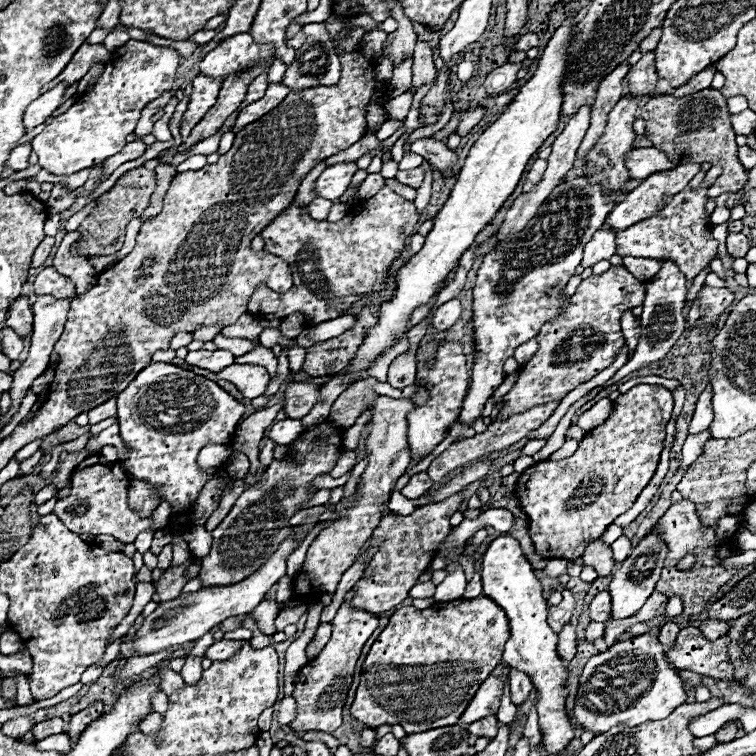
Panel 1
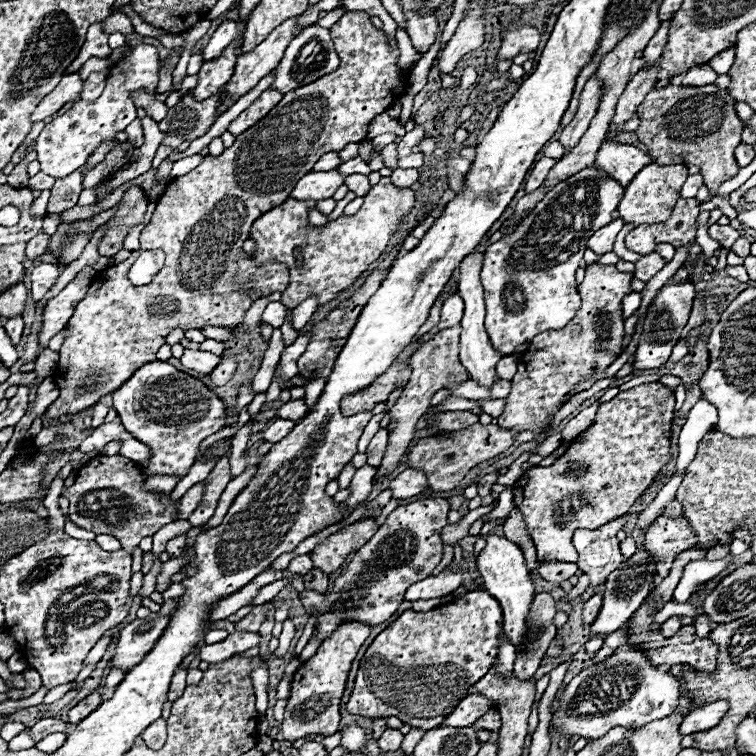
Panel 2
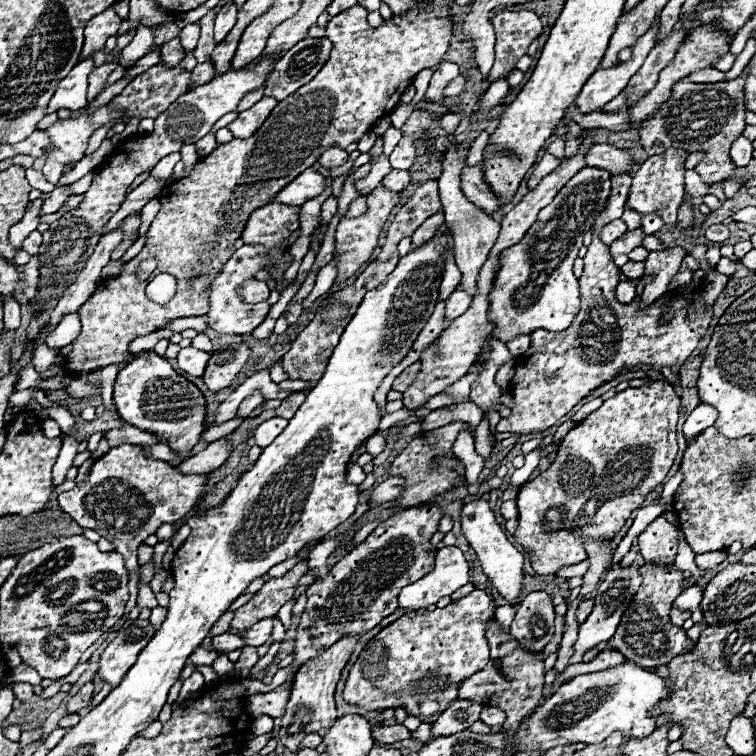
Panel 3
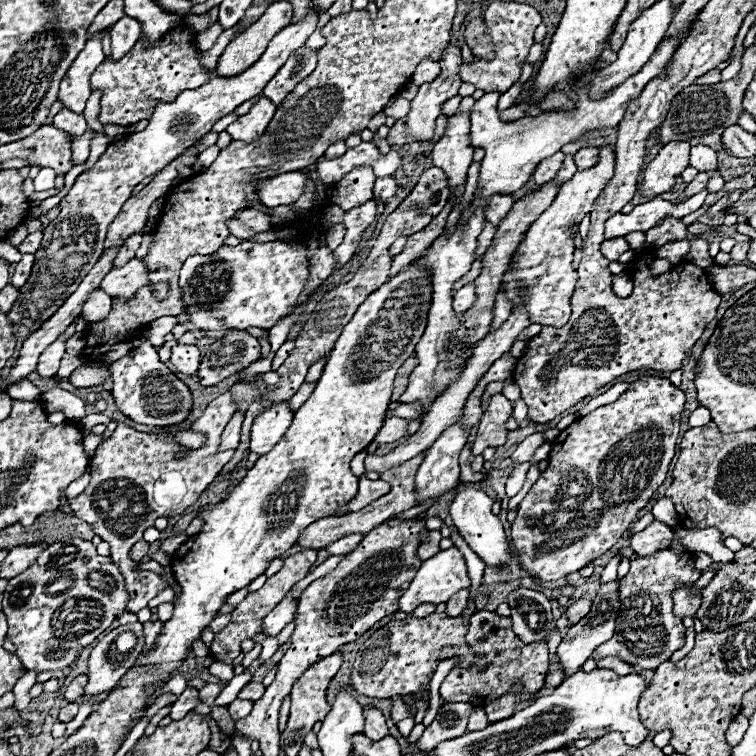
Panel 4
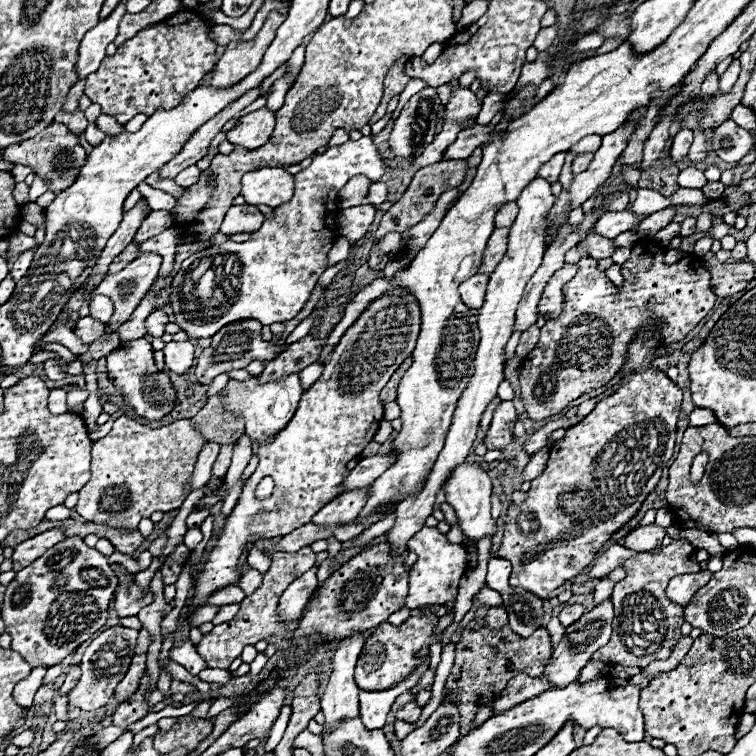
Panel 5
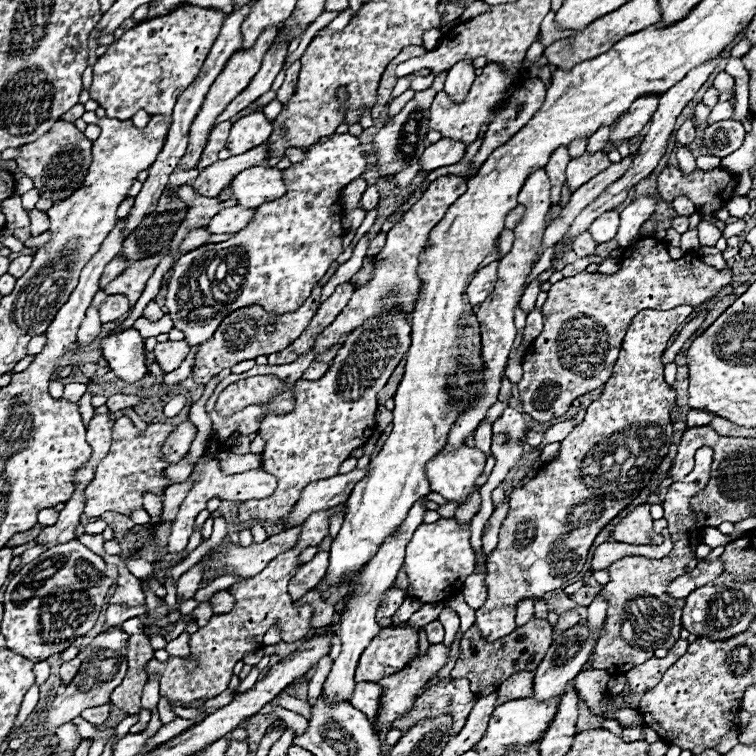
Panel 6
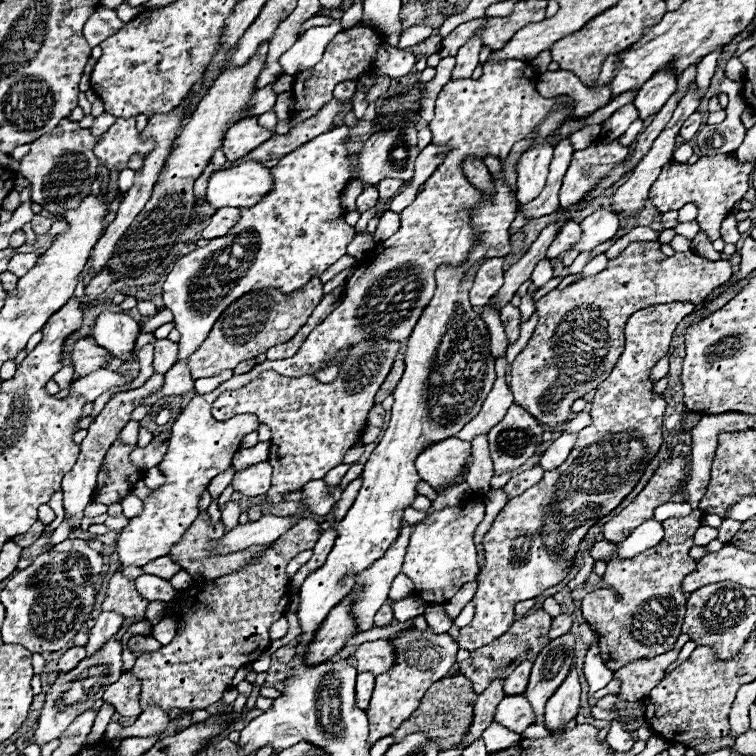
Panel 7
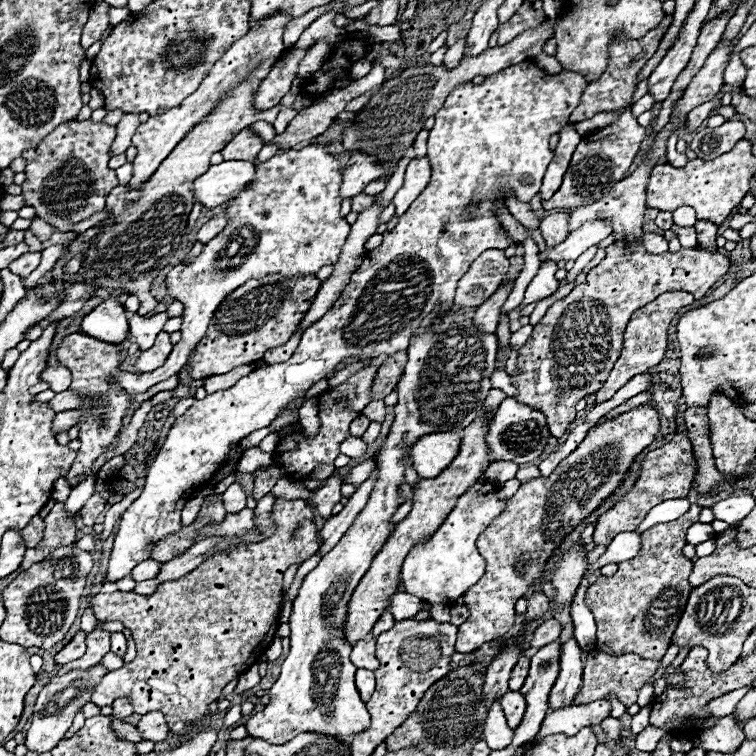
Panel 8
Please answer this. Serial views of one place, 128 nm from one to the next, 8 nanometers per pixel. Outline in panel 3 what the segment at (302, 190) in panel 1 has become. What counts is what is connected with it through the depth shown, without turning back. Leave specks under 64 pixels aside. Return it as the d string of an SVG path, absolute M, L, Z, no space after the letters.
M328 148L328 150L318 158L318 164L324 166L324 168L332 168L332 166L344 164L346 158L348 158L348 152L346 152L346 150L342 150L342 148Z

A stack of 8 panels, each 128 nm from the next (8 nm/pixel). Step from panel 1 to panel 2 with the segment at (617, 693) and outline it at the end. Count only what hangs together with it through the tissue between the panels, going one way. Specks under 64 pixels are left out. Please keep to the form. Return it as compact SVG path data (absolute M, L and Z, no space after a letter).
M624 648L572 678L560 696L560 710L552 712L550 726L562 736L596 740L614 726L642 728L654 720L670 716L678 698L680 682L672 674L656 670L644 660L642 652Z

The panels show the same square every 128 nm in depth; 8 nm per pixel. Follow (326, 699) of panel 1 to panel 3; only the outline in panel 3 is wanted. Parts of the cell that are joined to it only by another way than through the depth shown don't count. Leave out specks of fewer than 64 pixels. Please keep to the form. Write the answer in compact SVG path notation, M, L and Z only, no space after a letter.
M346 636L344 640L334 644L332 648L322 652L316 660L310 660L296 672L294 684L290 690L290 700L286 704L286 714L284 714L282 726L278 730L278 740L280 740L280 744L286 746L286 750L298 752L298 746L306 734L316 732L316 734L324 736L328 726L332 726L332 720L336 720L338 714L334 708L334 690L340 680L340 672L346 666L356 642L358 642L358 636Z

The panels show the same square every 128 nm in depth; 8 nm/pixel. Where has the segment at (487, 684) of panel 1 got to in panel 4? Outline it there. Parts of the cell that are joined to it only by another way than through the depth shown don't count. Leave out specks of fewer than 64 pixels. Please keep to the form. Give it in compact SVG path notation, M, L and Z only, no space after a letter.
M464 702L444 704L438 710L436 720L430 726L426 726L416 746L424 752L432 752L440 742L462 736L466 732L466 724L468 724L468 716L472 714L472 708L474 708L472 704L464 704Z

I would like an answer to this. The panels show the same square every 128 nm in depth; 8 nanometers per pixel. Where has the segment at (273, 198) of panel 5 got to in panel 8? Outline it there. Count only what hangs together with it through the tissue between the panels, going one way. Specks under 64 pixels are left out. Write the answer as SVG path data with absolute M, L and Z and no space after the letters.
M224 160L210 166L192 184L194 200L206 208L230 202L232 196L238 196L240 188L248 184L248 180L254 180L254 168L252 162L244 160Z

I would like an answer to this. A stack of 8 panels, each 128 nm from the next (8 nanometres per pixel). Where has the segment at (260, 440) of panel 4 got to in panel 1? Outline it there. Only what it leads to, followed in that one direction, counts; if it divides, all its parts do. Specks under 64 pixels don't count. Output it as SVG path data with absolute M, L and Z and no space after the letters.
M284 418L284 420L276 422L276 424L270 428L268 438L274 440L276 444L288 446L292 440L296 440L296 436L300 436L300 432L302 432L302 424L300 424L300 420Z

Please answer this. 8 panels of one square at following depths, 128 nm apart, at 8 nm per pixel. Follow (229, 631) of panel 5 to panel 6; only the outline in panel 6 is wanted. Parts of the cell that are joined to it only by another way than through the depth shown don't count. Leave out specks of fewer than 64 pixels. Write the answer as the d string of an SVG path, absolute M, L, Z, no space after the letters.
M316 512L308 516L308 520L302 524L298 542L292 550L276 556L260 574L234 582L228 588L228 592L236 598L234 608L228 614L212 616L206 626L198 628L198 632L190 636L188 658L170 656L168 662L158 662L156 658L148 660L146 672L148 676L156 674L160 678L160 696L168 698L170 702L184 702L184 704L194 702L194 700L204 702L218 696L220 692L228 688L228 682L234 674L232 672L234 664L242 660L248 652L262 648L262 636L266 634L268 628L276 624L280 624L282 628L284 642L296 642L298 638L308 636L314 608L307 605L307 610L296 610L292 606L287 590L288 580L292 578L292 572L296 572L298 568L300 552L312 544L320 544L324 536L328 534L328 518L330 518L330 512Z

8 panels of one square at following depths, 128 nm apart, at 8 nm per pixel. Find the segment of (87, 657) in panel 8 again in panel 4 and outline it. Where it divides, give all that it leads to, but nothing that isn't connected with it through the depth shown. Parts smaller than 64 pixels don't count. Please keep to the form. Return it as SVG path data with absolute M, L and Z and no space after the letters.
M230 394L214 398L204 410L204 414L190 428L192 432L202 432L206 436L204 444L196 450L186 450L186 454L180 458L178 454L184 446L178 444L170 432L138 432L122 422L118 424L114 434L96 448L96 454L90 462L92 480L88 488L68 504L76 518L88 522L94 528L94 532L110 544L110 558L120 568L126 590L130 594L126 612L136 614L138 610L146 608L148 602L154 596L158 596L164 588L176 584L170 563L164 566L164 573L168 574L166 578L154 572L140 572L138 564L130 560L130 548L132 544L142 540L144 530L152 526L158 516L170 518L182 514L190 504L198 500L202 490L206 490L206 486L220 474L224 464L234 454L234 450L218 452L220 434L234 412L236 404Z

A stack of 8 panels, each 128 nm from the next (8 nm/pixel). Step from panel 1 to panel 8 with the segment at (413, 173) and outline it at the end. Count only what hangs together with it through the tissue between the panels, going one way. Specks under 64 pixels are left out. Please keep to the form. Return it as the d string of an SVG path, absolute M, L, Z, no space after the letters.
M358 194L352 198L352 212L364 212L364 208L370 208L372 206L372 196L368 194Z

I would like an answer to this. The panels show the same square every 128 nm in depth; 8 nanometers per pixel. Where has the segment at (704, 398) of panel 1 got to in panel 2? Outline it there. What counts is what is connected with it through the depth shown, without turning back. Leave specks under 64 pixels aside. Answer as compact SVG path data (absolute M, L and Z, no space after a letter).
M700 400L686 418L686 424L678 436L678 462L676 462L676 470L674 472L686 472L686 468L690 466L690 462L696 456L698 444L704 438L704 434L712 432L714 426L718 422L718 412L714 406L710 406L708 402Z

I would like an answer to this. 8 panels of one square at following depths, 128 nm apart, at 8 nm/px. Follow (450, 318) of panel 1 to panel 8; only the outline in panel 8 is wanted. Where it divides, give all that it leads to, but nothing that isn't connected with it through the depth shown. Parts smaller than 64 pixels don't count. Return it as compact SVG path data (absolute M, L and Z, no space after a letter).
M486 250L482 252L470 270L460 278L456 288L456 306L480 306L484 304L506 280L508 258L504 250Z

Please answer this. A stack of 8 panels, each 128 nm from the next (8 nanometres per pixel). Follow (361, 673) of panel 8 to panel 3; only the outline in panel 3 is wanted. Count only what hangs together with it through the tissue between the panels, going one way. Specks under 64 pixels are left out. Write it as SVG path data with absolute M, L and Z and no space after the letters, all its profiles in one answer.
M374 726L372 728L372 738L380 744L394 744L400 740L410 738L412 732L408 732L406 728L386 728L386 726Z

